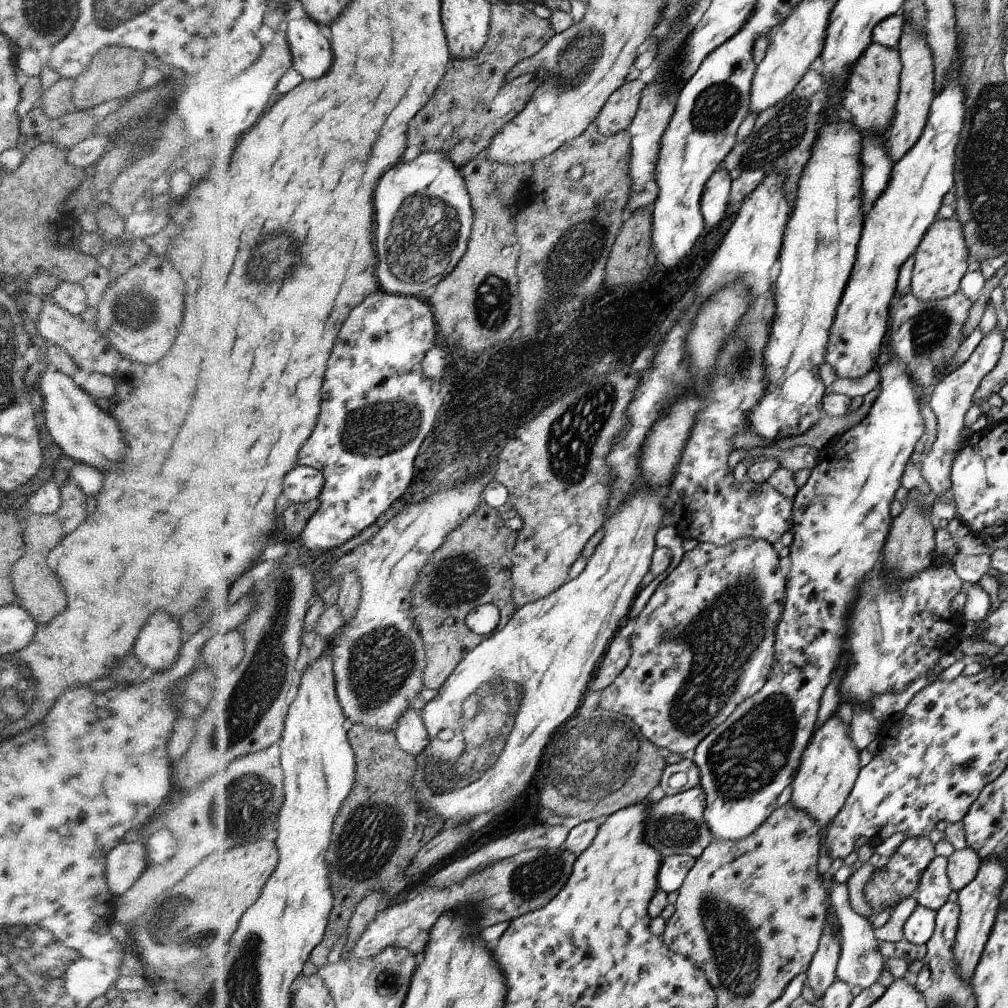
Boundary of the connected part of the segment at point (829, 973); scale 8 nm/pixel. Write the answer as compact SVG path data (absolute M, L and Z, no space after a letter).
M828 924L820 938L815 958L808 967L807 986L810 986L819 1000L825 990L837 979L837 962L841 955L841 936L834 934L834 928Z

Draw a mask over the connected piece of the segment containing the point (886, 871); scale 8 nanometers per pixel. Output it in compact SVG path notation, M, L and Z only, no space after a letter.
M928 836L906 838L904 842L898 846L898 850L888 858L888 863L882 866L882 868L874 868L874 872L872 872L872 875L863 888L865 901L870 905L873 913L867 918L871 923L880 912L885 910L892 912L893 907L914 893L916 887L919 886L922 873L928 868L928 865L931 864L932 858L936 856L934 848L936 848L936 846L928 840Z

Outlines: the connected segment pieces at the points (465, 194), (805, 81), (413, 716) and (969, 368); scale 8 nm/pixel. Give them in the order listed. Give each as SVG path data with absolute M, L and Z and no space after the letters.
M422 153L414 162L402 162L400 166L396 166L396 170L390 170L388 178L382 178L380 182L376 210L380 246L380 284L386 292L421 296L450 277L463 260L472 232L474 211L466 180L460 175L460 166L454 164L450 154Z
M808 70L804 74L796 90L788 94L783 101L776 106L770 106L768 110L757 114L752 133L736 145L734 150L728 153L726 160L722 162L724 170L730 174L731 191L729 202L739 208L744 198L768 177L772 172L786 174L784 180L784 196L788 198L790 206L799 192L799 181L803 176L804 166L811 160L812 146L815 146L820 128L826 124L826 102L830 92L823 76L814 70Z
M410 708L398 722L396 732L400 745L415 757L422 754L430 744L430 734L424 721L421 708Z
M996 325L990 334L983 336L968 360L942 378L929 395L929 406L937 418L937 437L928 455L922 457L921 474L936 498L942 498L950 490L950 470L953 466L954 452L958 451L965 441L962 438L962 429L965 428L964 414L973 406L974 393L980 381L996 366L1004 340L1004 330Z

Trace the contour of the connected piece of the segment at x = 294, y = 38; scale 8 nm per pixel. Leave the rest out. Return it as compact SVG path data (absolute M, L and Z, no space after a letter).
M312 17L294 19L286 24L288 34L290 34L290 44L294 52L293 66L298 72L302 72L306 78L322 78L328 74L328 70L334 64L334 52L332 52L332 42L324 34L324 28Z

